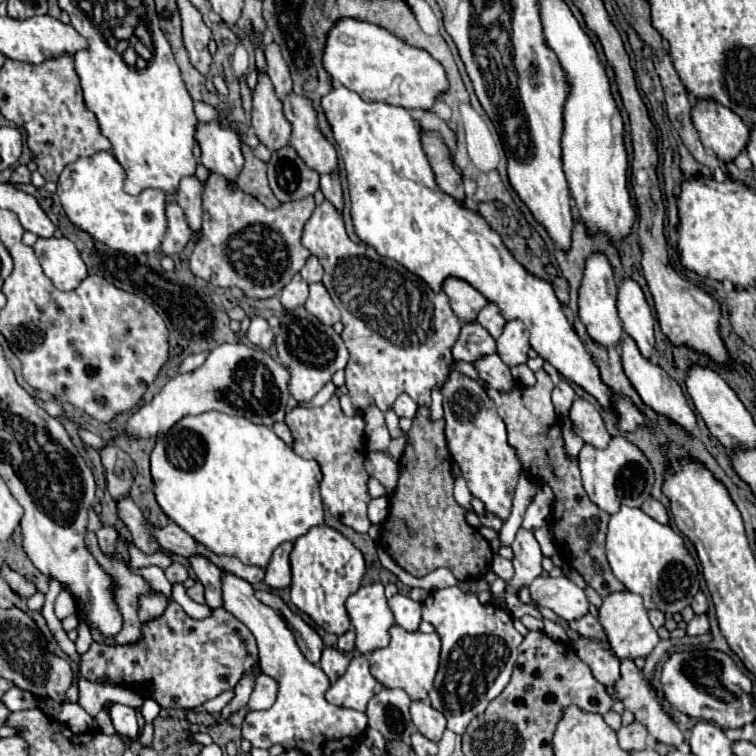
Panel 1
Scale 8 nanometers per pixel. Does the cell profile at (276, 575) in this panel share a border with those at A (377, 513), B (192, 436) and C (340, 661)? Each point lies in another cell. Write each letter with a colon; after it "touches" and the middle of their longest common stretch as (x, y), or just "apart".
A: apart
B: touches (276, 548)
C: apart

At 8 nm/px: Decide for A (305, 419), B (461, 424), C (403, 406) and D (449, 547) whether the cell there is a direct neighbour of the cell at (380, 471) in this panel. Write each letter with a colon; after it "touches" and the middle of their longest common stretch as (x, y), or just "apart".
A: touches (366, 465)
B: apart
C: apart
D: touches (397, 481)

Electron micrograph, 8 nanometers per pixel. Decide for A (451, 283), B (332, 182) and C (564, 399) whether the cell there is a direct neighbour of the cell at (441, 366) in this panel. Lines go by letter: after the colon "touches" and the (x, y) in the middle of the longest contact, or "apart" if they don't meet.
A: touches (450, 306)
B: touches (333, 206)
C: apart

